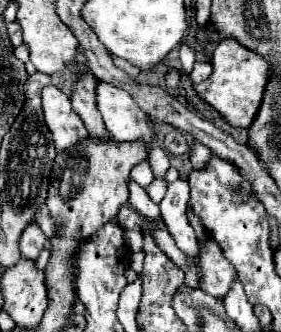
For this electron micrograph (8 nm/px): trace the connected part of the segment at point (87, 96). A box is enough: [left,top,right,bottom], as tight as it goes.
[71,72,109,140]

